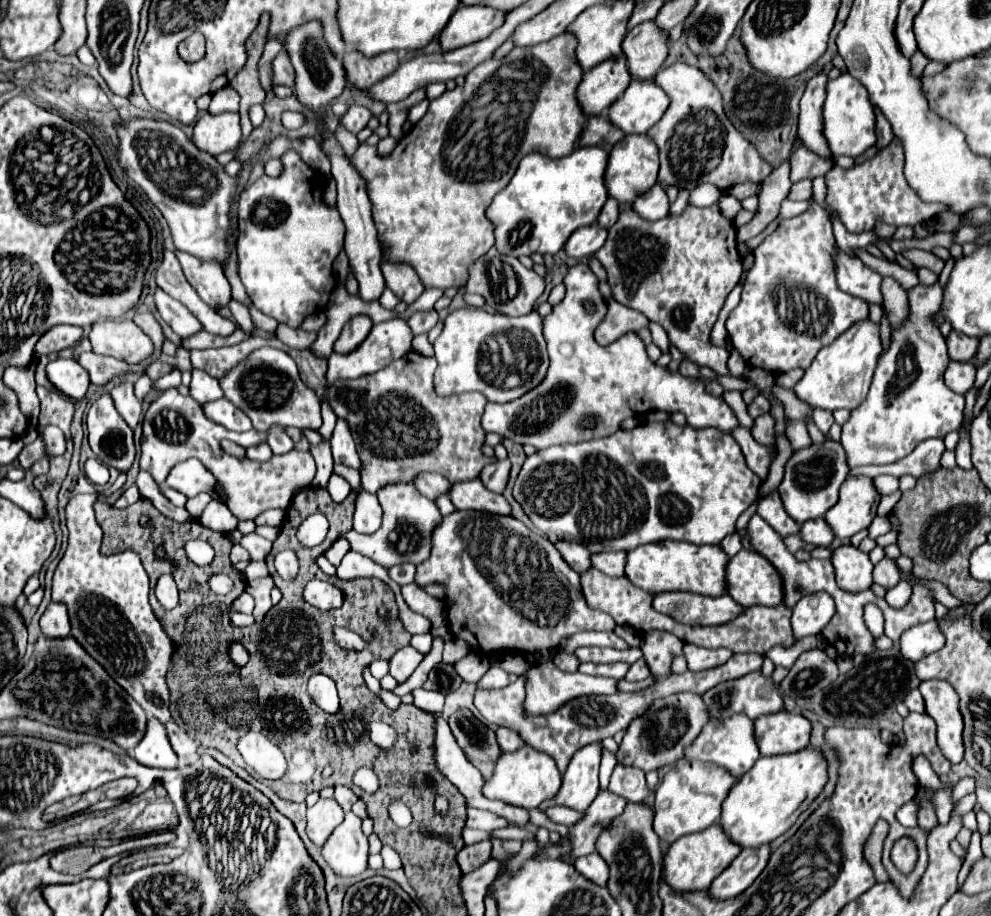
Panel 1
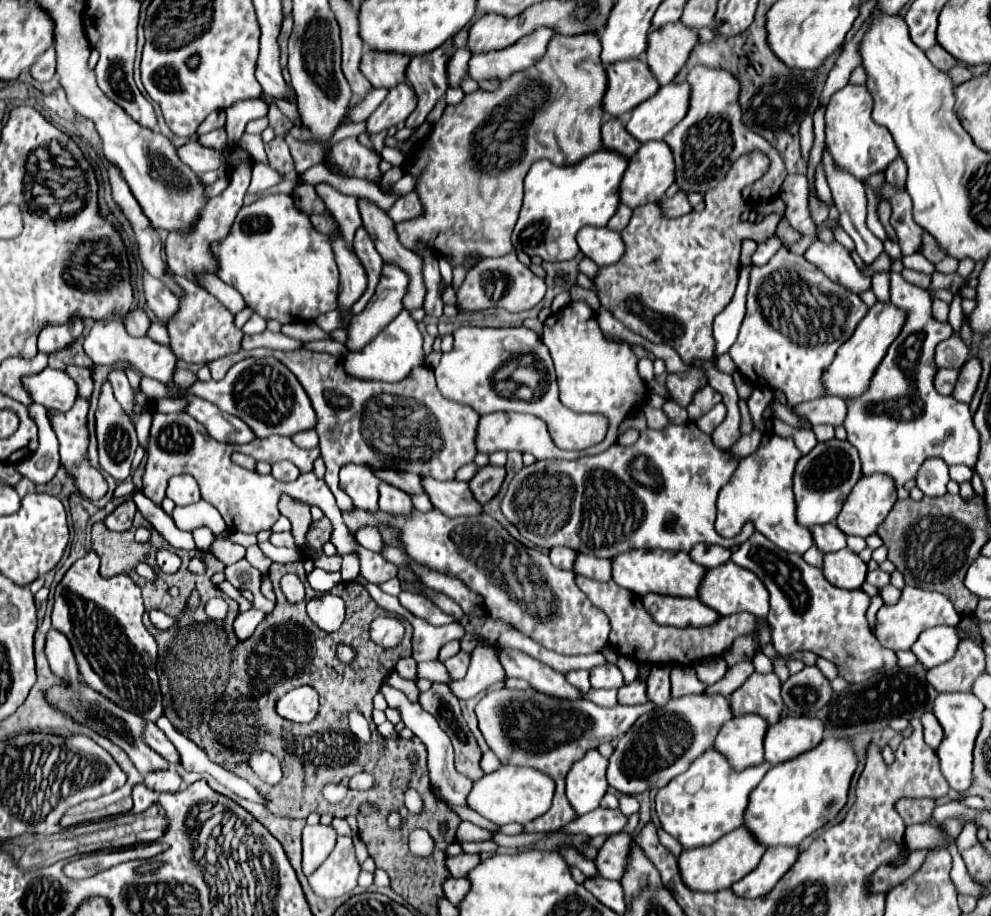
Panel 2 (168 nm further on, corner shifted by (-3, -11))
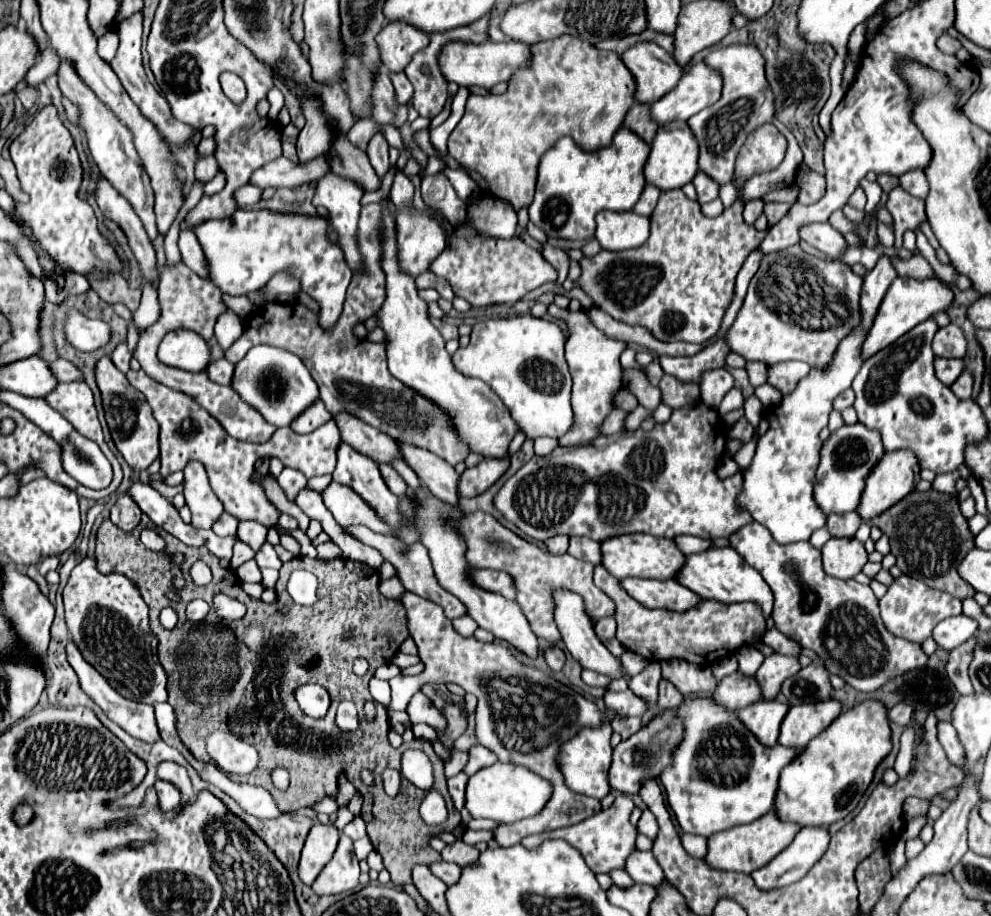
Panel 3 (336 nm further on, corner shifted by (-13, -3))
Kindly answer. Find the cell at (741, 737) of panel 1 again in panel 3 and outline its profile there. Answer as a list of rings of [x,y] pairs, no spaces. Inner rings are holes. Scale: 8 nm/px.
[[[758,701],[752,703],[744,709],[738,711],[740,721],[760,739],[760,743],[772,747],[778,743],[778,733],[780,733],[780,723],[788,713],[786,703],[778,701]]]

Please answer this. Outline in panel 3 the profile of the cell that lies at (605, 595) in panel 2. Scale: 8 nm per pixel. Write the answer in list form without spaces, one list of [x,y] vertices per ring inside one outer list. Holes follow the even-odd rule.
[[[604,567],[594,569],[594,583],[602,589],[616,605],[614,617],[618,623],[616,637],[628,649],[648,661],[666,661],[666,659],[684,659],[696,665],[712,665],[714,661],[732,655],[740,647],[760,639],[766,633],[766,619],[760,605],[752,601],[744,603],[720,603],[714,599],[702,599],[696,607],[688,611],[670,611],[670,609],[648,609],[636,603],[618,583],[616,577],[608,575]]]

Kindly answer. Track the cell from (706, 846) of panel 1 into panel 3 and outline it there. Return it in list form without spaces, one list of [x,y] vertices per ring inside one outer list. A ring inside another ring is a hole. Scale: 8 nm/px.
[[[768,813],[748,825],[732,827],[724,833],[716,833],[708,837],[706,861],[716,869],[738,871],[738,873],[752,873],[764,867],[768,861],[772,861],[772,857],[776,857],[784,847],[788,847],[796,837],[796,833],[802,829],[798,823],[784,823],[776,817],[778,817],[776,813]]]

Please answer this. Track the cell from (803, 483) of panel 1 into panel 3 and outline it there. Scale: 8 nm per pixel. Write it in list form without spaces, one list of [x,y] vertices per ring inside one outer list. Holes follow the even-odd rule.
[[[862,423],[844,425],[836,433],[832,433],[822,447],[820,465],[816,471],[814,499],[820,505],[820,509],[826,515],[856,511],[866,485],[866,477],[870,475],[872,467],[880,461],[882,455],[884,455],[884,447],[882,447],[880,433],[874,429],[868,429]]]

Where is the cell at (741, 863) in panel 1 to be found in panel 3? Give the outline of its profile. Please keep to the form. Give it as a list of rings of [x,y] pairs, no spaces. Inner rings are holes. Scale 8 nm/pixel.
[[[802,827],[792,845],[752,873],[754,883],[760,889],[776,889],[800,881],[826,853],[828,843],[830,835],[826,827]]]

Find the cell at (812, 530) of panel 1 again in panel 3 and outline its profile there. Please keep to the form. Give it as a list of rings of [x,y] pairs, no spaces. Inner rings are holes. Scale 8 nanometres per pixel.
[[[854,511],[854,513],[844,513],[844,515],[828,515],[826,527],[834,537],[854,537],[860,523],[862,519]]]

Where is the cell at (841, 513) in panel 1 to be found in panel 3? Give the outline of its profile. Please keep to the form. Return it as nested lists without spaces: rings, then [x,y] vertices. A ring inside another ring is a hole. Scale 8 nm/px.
[[[888,451],[872,469],[858,507],[858,515],[868,521],[914,491],[914,479],[920,473],[914,451]]]

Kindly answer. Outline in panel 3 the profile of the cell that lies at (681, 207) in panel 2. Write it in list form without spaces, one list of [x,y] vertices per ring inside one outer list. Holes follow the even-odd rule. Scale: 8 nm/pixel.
[[[698,171],[698,175],[694,177],[694,187],[698,191],[698,203],[708,203],[708,201],[714,201],[718,197],[718,189],[720,189],[720,183],[716,183],[712,177],[708,177],[704,171]]]

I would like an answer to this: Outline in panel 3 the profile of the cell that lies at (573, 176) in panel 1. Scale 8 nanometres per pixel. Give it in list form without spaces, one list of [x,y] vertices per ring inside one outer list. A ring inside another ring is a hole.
[[[620,127],[612,145],[596,151],[584,151],[572,137],[562,137],[540,161],[536,195],[528,209],[530,221],[548,237],[592,239],[594,215],[598,211],[632,211],[636,205],[646,185],[644,163],[648,153],[650,145],[644,143],[644,139],[638,139],[634,131],[628,131],[628,127]]]

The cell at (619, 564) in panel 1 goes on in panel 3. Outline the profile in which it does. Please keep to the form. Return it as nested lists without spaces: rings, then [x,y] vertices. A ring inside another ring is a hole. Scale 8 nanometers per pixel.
[[[570,537],[568,555],[588,561],[592,565],[600,565],[600,543],[588,537]]]

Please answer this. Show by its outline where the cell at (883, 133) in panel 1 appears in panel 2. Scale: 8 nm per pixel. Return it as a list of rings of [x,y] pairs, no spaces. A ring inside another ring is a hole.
[[[896,157],[888,167],[886,167],[886,179],[894,185],[904,187],[906,183],[906,163],[902,161],[902,157]]]

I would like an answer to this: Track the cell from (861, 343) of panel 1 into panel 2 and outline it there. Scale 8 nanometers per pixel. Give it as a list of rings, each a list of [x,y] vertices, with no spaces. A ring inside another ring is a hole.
[[[876,303],[874,307],[870,307],[870,311],[866,313],[866,319],[862,319],[862,323],[858,325],[858,331],[854,331],[854,335],[838,349],[832,365],[822,373],[824,395],[826,397],[834,395],[840,399],[858,399],[860,395],[864,395],[890,343],[898,337],[902,323],[904,323],[904,315],[892,303],[890,305]]]

